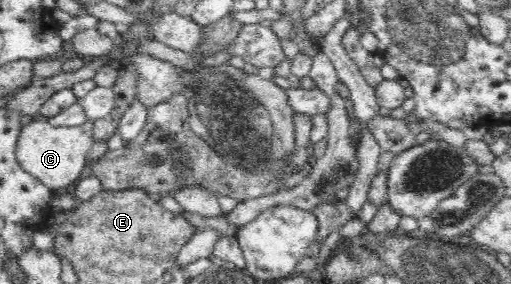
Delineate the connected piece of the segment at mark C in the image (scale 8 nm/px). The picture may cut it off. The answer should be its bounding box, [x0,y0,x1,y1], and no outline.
[16,119,95,191]

